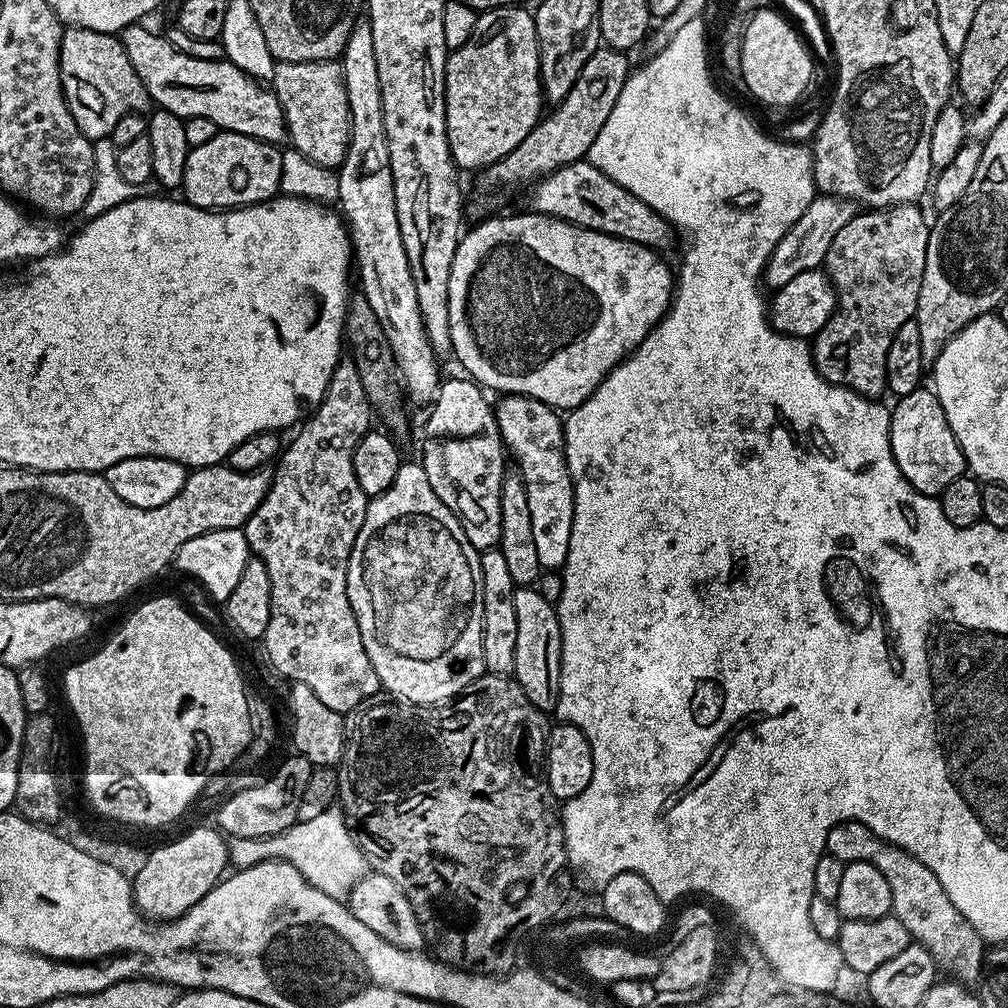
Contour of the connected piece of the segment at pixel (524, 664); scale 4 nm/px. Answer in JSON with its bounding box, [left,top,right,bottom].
[514,586,562,714]

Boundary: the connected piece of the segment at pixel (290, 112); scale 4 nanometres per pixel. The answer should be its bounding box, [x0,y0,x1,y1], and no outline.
[270,60,350,169]

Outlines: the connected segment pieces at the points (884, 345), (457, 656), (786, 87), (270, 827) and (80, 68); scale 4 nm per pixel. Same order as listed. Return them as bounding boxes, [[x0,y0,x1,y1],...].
[[811,203,930,398],[348,463,485,706],[738,7,814,108],[215,754,314,838],[60,28,150,142]]

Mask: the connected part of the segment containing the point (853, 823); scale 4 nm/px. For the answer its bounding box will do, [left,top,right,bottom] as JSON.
[826,820,986,986]

